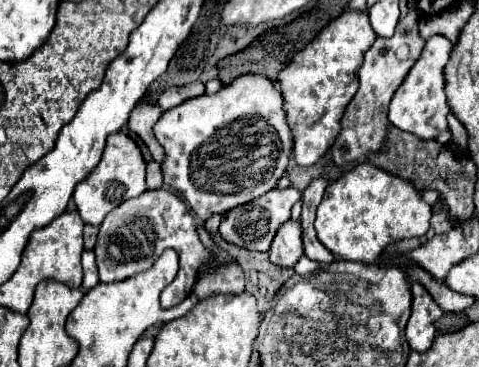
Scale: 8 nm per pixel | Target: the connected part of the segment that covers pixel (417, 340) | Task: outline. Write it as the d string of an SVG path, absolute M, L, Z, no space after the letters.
M417 281L411 283L411 293L413 293L413 305L405 335L413 351L427 351L435 339L433 323L443 315L443 311L421 283Z

